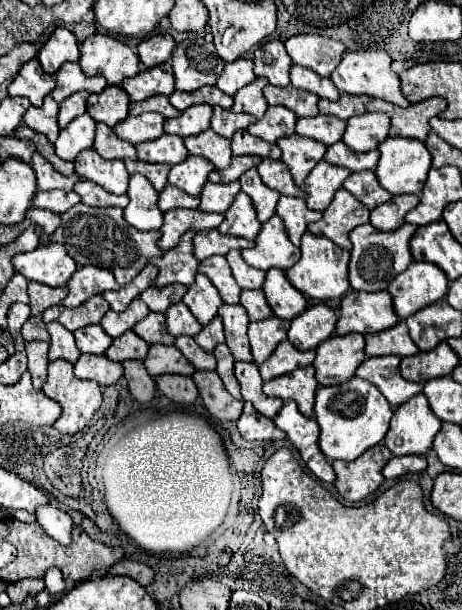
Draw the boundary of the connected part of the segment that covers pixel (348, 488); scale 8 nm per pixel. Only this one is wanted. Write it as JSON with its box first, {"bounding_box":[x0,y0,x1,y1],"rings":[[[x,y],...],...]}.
{"bounding_box":[332,443,392,501],"rings":[[[378,443],[378,447],[372,447],[370,451],[364,451],[362,457],[356,461],[334,461],[332,467],[336,471],[336,489],[338,493],[350,501],[362,501],[370,493],[374,493],[380,483],[384,481],[382,469],[390,461],[392,453],[386,449],[384,443]]]}

